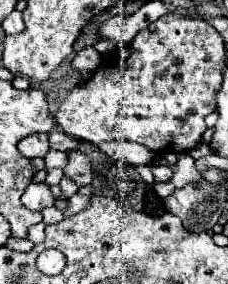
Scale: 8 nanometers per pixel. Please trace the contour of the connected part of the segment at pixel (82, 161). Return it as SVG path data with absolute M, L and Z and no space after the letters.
M78 150L66 152L68 154L68 164L64 166L64 176L70 178L74 184L78 186L86 186L92 180L92 168L90 168L90 160L80 154Z

